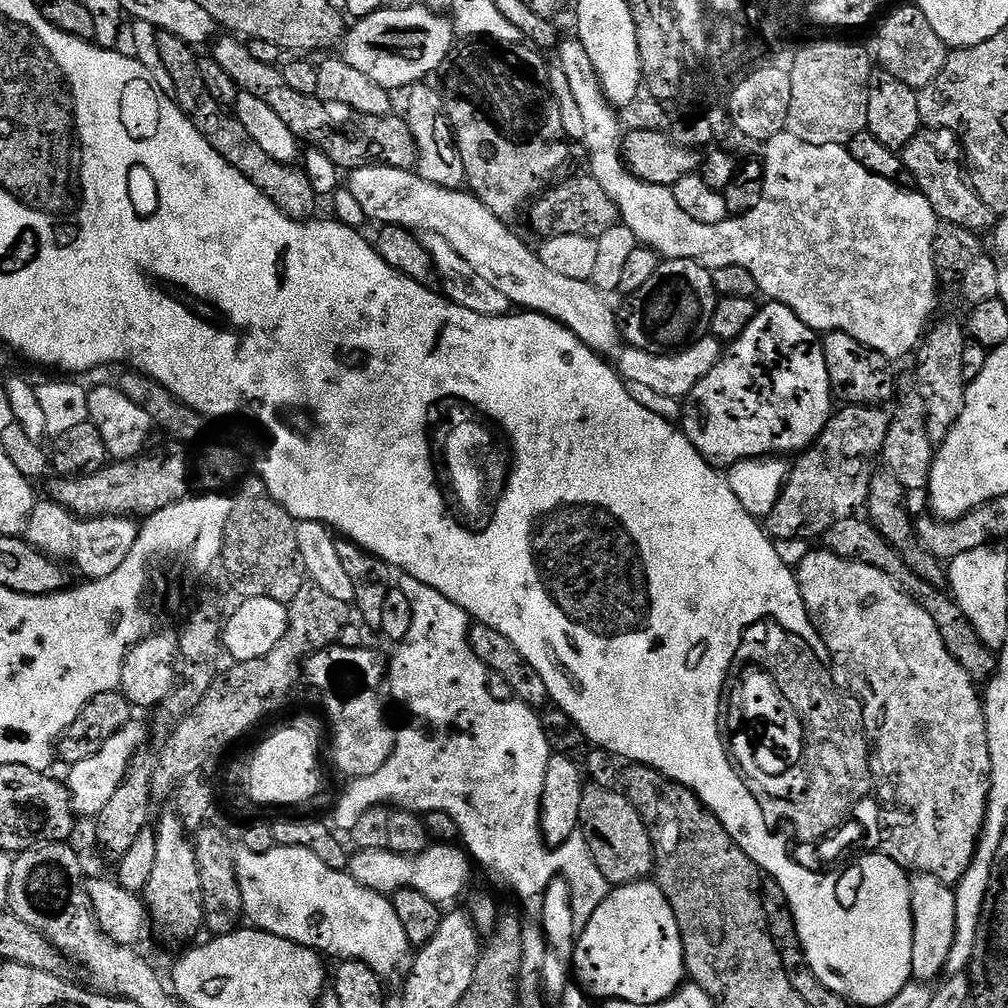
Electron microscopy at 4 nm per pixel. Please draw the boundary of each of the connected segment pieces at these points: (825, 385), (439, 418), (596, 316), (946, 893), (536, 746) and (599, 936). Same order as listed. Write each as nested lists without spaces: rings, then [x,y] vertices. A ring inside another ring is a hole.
[[[783,302],[765,305],[744,327],[744,331],[727,345],[720,363],[682,404],[682,431],[717,470],[738,465],[744,460],[772,458],[775,452],[803,453],[823,437],[828,421],[834,415],[834,393],[826,370],[821,337]]]
[[[444,396],[437,398],[426,409],[426,447],[432,451],[430,467],[434,474],[434,482],[438,486],[440,504],[444,512],[460,532],[468,532],[468,536],[484,536],[488,528],[496,525],[496,516],[500,516],[500,507],[508,500],[508,492],[512,488],[512,480],[516,480],[516,468],[520,468],[520,448],[516,448],[516,440],[512,432],[501,420],[496,420],[492,412],[480,408],[461,396]]]
[[[372,164],[366,168],[353,168],[352,176],[346,184],[346,191],[354,194],[358,201],[358,206],[368,215],[369,221],[380,226],[395,226],[397,228],[407,228],[415,230],[417,233],[425,234],[433,232],[446,238],[447,242],[482,276],[495,290],[500,290],[502,294],[511,301],[517,309],[529,312],[538,312],[541,316],[548,316],[552,320],[557,320],[559,324],[564,324],[575,336],[580,339],[587,348],[591,348],[597,354],[604,352],[615,353],[622,344],[622,328],[618,323],[618,316],[612,313],[612,308],[607,304],[605,293],[599,292],[587,280],[574,280],[565,278],[562,274],[554,274],[554,270],[549,270],[541,262],[539,255],[532,252],[511,232],[509,225],[500,220],[485,206],[477,196],[472,195],[468,190],[453,190],[434,186],[420,177],[419,171],[407,168],[387,168],[384,164]]]
[[[925,872],[913,875],[911,881],[914,914],[912,975],[920,982],[933,982],[932,980],[936,979],[939,981],[945,975],[950,950],[954,946],[956,937],[956,893],[953,885],[942,882]]]
[[[401,575],[398,580],[398,587],[402,590],[402,594],[406,594],[406,598],[410,598],[410,610],[414,610],[414,622],[410,622],[410,634],[406,634],[406,638],[399,641],[396,653],[393,654],[392,660],[390,656],[390,665],[386,670],[387,687],[392,687],[392,696],[409,712],[412,716],[420,719],[420,728],[408,728],[397,731],[396,745],[392,751],[391,758],[386,762],[386,766],[382,766],[382,770],[378,770],[372,776],[361,776],[340,796],[340,801],[336,804],[336,820],[345,826],[351,826],[358,822],[358,818],[364,816],[366,810],[371,808],[379,808],[381,806],[391,805],[391,800],[396,796],[395,807],[404,809],[408,812],[419,814],[427,814],[429,812],[441,812],[442,814],[450,814],[450,818],[454,818],[454,822],[458,822],[458,830],[465,848],[465,851],[473,858],[473,861],[480,865],[494,877],[502,880],[516,894],[517,898],[522,902],[527,916],[539,921],[544,911],[544,901],[547,899],[547,890],[554,878],[557,876],[562,866],[561,851],[552,849],[544,843],[540,826],[540,803],[542,802],[542,786],[546,782],[546,766],[552,757],[552,747],[548,745],[548,734],[545,725],[540,724],[537,709],[529,708],[526,704],[521,704],[519,700],[513,698],[507,700],[505,704],[498,702],[494,698],[494,694],[490,694],[488,689],[488,668],[480,661],[478,654],[472,649],[472,637],[470,635],[470,617],[464,609],[460,608],[454,602],[450,602],[450,598],[446,598],[438,590],[434,590],[430,586],[426,586],[422,582],[418,582],[412,576]]]
[[[646,879],[613,887],[594,916],[579,929],[571,967],[574,969],[575,983],[597,1001],[625,1000],[628,1004],[654,1006],[679,992],[686,980],[682,934],[678,918],[674,916],[674,910],[660,885]]]

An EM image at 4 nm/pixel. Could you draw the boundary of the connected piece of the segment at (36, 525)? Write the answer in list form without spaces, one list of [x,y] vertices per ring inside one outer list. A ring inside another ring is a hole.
[[[40,502],[32,509],[26,539],[32,547],[57,562],[73,560],[89,581],[102,580],[126,562],[138,535],[138,524],[132,518],[108,518],[99,523],[100,532],[92,524],[95,523],[85,522],[73,512],[67,512],[61,504]]]

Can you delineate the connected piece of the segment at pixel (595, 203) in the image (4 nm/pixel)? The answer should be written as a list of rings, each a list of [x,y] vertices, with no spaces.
[[[584,174],[577,180],[568,180],[561,188],[552,186],[531,205],[532,228],[540,238],[553,236],[590,236],[598,238],[618,223],[616,203],[602,190],[600,183]]]

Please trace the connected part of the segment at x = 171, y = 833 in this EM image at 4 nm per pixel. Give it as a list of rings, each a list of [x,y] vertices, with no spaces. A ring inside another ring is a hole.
[[[175,811],[157,819],[154,824],[158,854],[154,861],[154,874],[144,888],[142,899],[148,905],[151,923],[160,931],[164,940],[172,944],[184,944],[195,941],[196,935],[204,928],[204,903],[202,902],[202,878],[198,878],[198,858],[196,845],[190,834],[184,829],[184,823]],[[193,939],[193,940],[192,940]],[[187,940],[192,940],[188,941]]]

